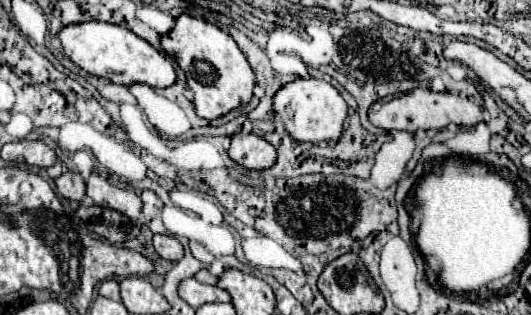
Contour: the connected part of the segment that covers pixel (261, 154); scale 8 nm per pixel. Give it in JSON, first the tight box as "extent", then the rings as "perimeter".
{"extent":[229,134,275,170],"perimeter":[[[237,134],[231,138],[229,158],[247,170],[267,170],[275,164],[275,148],[261,136]]]}

